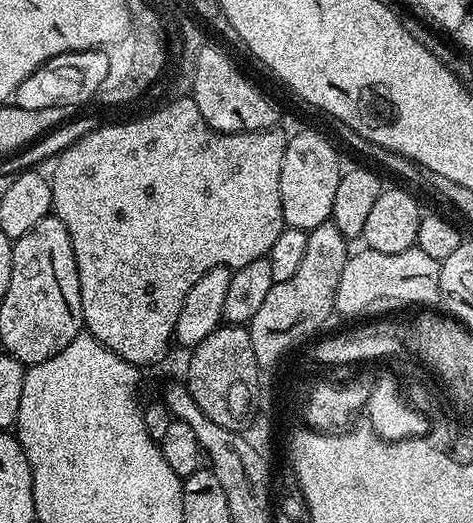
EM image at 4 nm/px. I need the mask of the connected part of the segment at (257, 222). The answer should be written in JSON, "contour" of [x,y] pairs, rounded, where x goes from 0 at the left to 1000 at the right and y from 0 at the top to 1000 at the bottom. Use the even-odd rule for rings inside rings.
{"contour":[[[391,184],[376,195],[357,195],[342,210],[332,210],[326,218],[315,218],[309,226],[290,226],[283,233],[256,233],[249,241],[207,239],[184,260],[175,260],[175,268],[167,268],[159,275],[150,275],[150,283],[142,283],[133,293],[121,296],[123,312],[116,319],[116,333],[110,340],[112,350],[112,400],[110,407],[125,419],[133,421],[133,428],[142,436],[142,444],[150,451],[150,467],[159,482],[159,505],[167,520],[167,558],[171,560],[171,614],[178,629],[195,639],[201,650],[218,656],[235,673],[243,673],[260,688],[268,688],[277,698],[304,704],[321,692],[332,692],[357,669],[357,652],[368,652],[374,635],[374,614],[378,612],[378,597],[387,597],[387,574],[395,566],[395,558],[404,558],[404,551],[412,551],[412,535],[421,535],[421,528],[429,528],[438,520],[446,520],[446,512],[463,512],[465,509],[482,509],[499,512],[531,505],[531,497],[548,497],[562,491],[573,474],[573,467],[581,467],[581,459],[590,459],[590,444],[600,440],[605,430],[598,421],[598,398],[590,382],[590,329],[598,329],[598,291],[603,289],[603,273],[607,256],[594,250],[594,245],[575,249],[541,249],[539,252],[514,252],[512,256],[474,256],[461,249],[450,249],[429,229],[429,214],[421,214],[421,207],[410,199],[406,185]]]}

